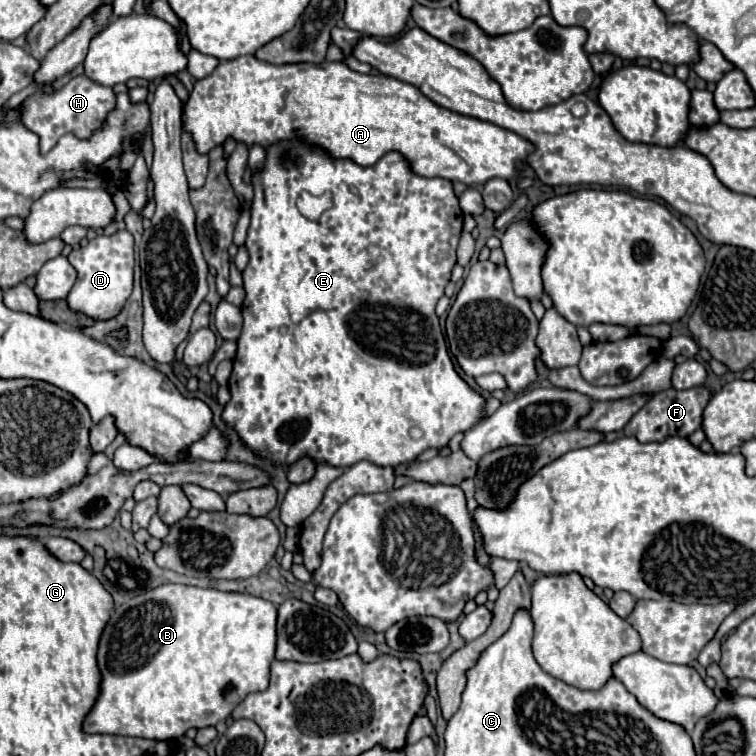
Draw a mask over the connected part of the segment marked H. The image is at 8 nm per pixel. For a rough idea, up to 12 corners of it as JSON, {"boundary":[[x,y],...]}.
{"boundary":[[73,77],[23,101],[41,153],[89,137],[115,107],[111,87]]}

